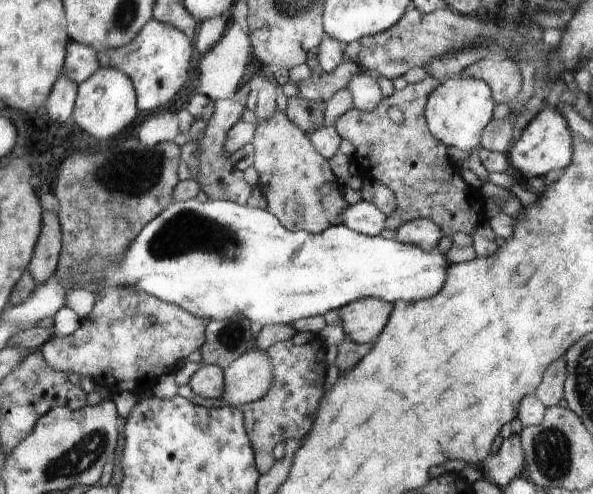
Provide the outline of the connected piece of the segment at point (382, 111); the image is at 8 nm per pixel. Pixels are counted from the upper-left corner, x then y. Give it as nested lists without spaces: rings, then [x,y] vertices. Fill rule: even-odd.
[[[427,77],[414,84],[407,84],[401,90],[395,90],[393,95],[382,97],[381,101],[371,111],[361,111],[351,108],[333,123],[337,133],[342,139],[347,139],[355,146],[354,160],[362,173],[367,177],[379,179],[393,191],[396,197],[396,210],[393,215],[386,218],[385,229],[397,229],[400,225],[411,220],[431,220],[440,227],[442,235],[454,236],[464,233],[473,236],[476,227],[486,219],[486,199],[481,189],[467,185],[459,169],[447,154],[447,146],[436,140],[428,128],[424,113],[430,93],[442,82],[433,77]],[[389,107],[396,107],[403,113],[403,123],[395,123],[387,114]]]

